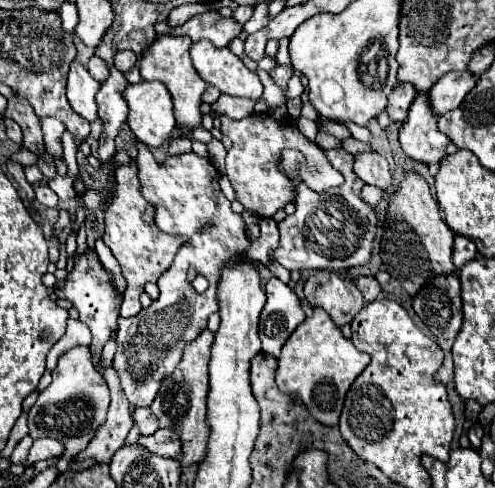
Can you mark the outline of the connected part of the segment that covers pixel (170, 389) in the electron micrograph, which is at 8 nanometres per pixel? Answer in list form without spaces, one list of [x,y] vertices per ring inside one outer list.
[[[202,329],[200,335],[184,347],[182,359],[176,365],[174,373],[164,377],[160,385],[160,393],[156,393],[156,401],[150,405],[152,413],[158,417],[160,427],[172,429],[180,433],[182,439],[182,467],[196,465],[204,459],[206,443],[208,443],[208,425],[206,425],[206,397],[208,397],[208,361],[210,361],[210,345],[214,341],[214,333]]]

